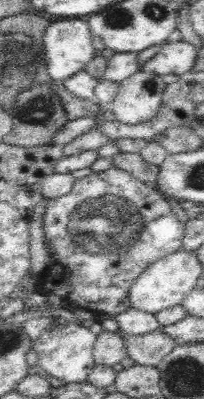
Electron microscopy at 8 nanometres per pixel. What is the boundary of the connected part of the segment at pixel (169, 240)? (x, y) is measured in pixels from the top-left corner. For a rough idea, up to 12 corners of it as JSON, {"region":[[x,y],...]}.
{"region":[[117,167],[47,198],[31,287],[129,310],[182,248],[169,200]]}

